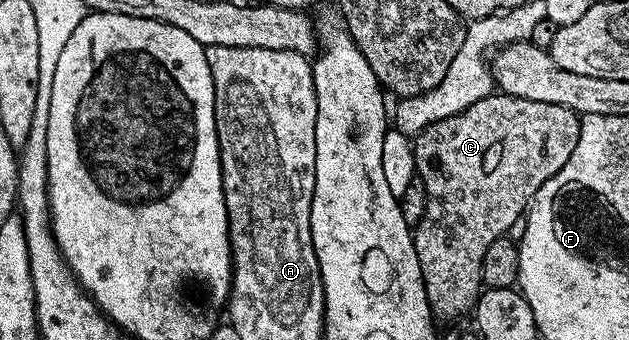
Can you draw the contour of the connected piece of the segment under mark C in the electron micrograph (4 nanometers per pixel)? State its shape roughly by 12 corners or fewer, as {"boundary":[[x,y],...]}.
{"boundary":[[501,91],[413,138],[435,318],[568,163],[582,117]]}

